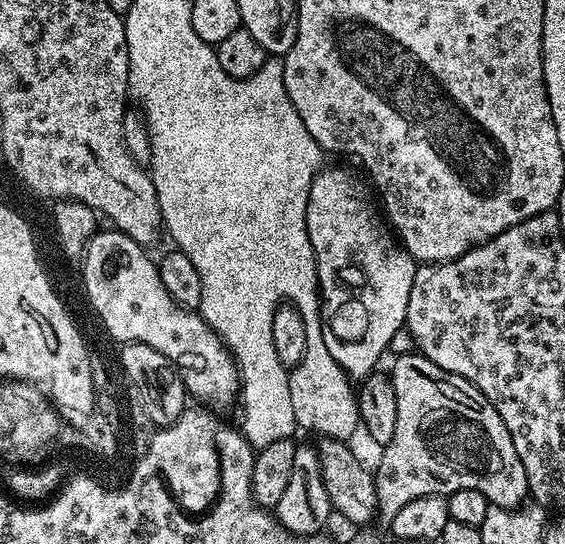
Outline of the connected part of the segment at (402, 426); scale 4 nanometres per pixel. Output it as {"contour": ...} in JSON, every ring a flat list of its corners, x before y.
{"contour":[[416,351,398,356,393,362,395,363,393,369,391,368,391,376,395,387,395,435,391,435,391,443,387,443,380,450,381,462,378,463,377,469,375,467,377,513,380,519,382,517,385,523,392,522,393,517,399,515,399,507,411,503,411,499,416,497,435,495,436,493,448,495,460,489,481,492,488,499,490,506,498,509,518,508,529,497,527,471,523,471,523,463,519,463,519,451,515,451,515,443,511,443,511,435,507,431,503,419,499,419,499,411,495,411,495,407,491,407,487,398,474,385,467,383,467,379,463,379,459,375,451,375,451,371,443,371,443,367,435,367,435,363,431,363]]}

